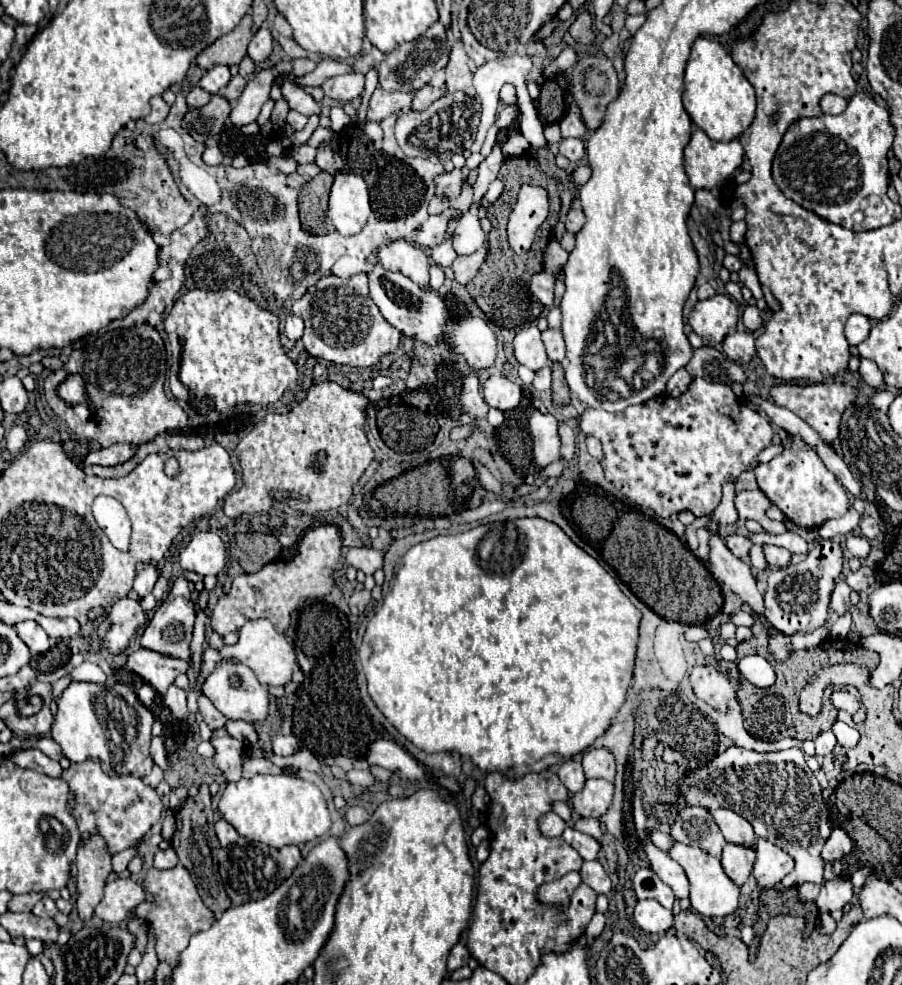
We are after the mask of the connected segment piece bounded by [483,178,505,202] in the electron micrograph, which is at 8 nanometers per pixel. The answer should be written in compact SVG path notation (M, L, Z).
M497 178L497 180L493 180L491 184L489 184L489 190L485 192L485 200L489 200L489 202L495 202L499 196L501 196L501 192L503 192L503 188L505 188L505 184Z

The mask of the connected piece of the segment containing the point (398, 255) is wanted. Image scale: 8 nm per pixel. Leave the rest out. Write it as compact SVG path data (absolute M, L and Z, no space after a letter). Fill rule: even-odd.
M395 240L379 248L377 264L381 264L385 270L401 272L403 276L411 278L415 284L427 288L429 286L429 260L427 254L405 240Z

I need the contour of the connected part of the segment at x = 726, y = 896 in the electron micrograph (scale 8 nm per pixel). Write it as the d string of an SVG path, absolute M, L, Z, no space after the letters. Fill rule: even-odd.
M675 842L669 856L679 862L691 882L691 906L705 918L725 918L739 906L739 886L725 874L721 862L711 854L699 850L699 846L685 846Z

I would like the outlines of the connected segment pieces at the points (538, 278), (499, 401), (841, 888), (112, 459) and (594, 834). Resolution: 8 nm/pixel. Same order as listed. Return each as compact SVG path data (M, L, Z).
M537 272L531 278L531 292L541 304L551 306L553 304L553 278L547 272Z
M493 374L483 382L483 398L489 406L499 408L501 412L507 412L519 406L521 386L513 380L505 380L499 374Z
M827 880L821 884L821 892L817 896L817 906L821 912L833 912L841 910L845 904L849 904L855 896L853 884L847 880Z
M115 444L115 446L109 446L109 448L89 452L87 458L85 458L85 464L87 466L93 466L93 464L117 466L117 464L123 464L129 458L133 458L135 452L137 452L137 448L131 446L131 444Z
M579 818L579 820L575 820L573 828L587 834L587 836L591 836L591 838L595 838L597 842L601 842L601 838L603 838L601 822L597 818Z

